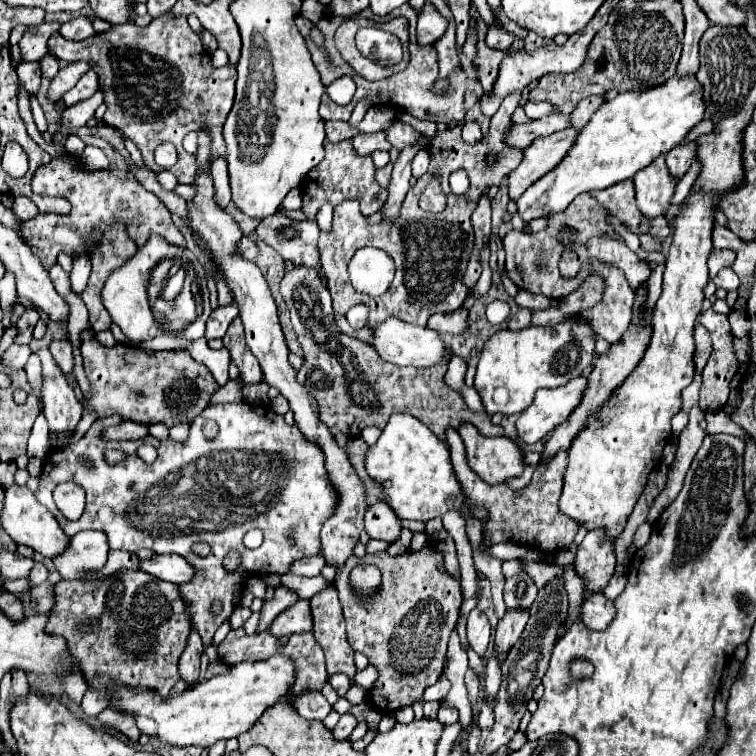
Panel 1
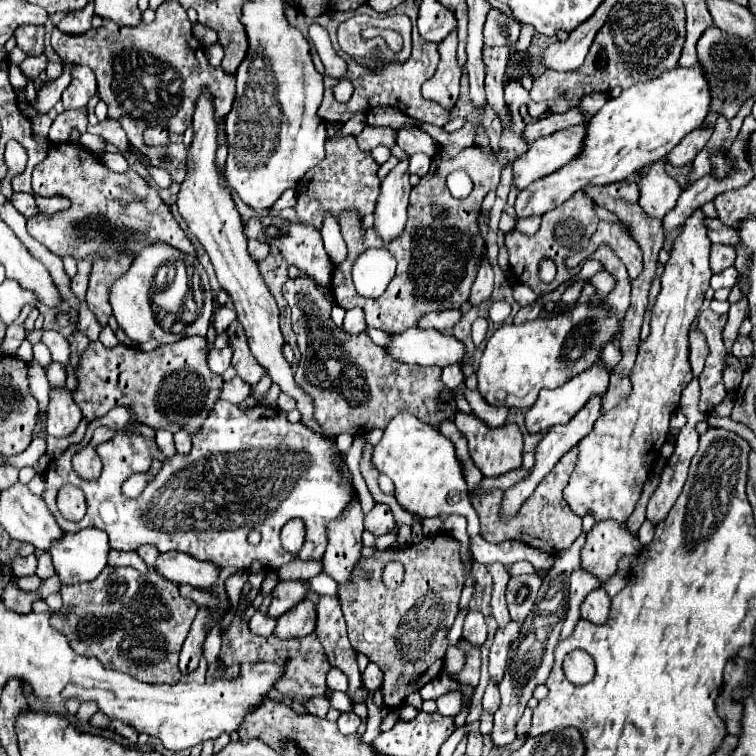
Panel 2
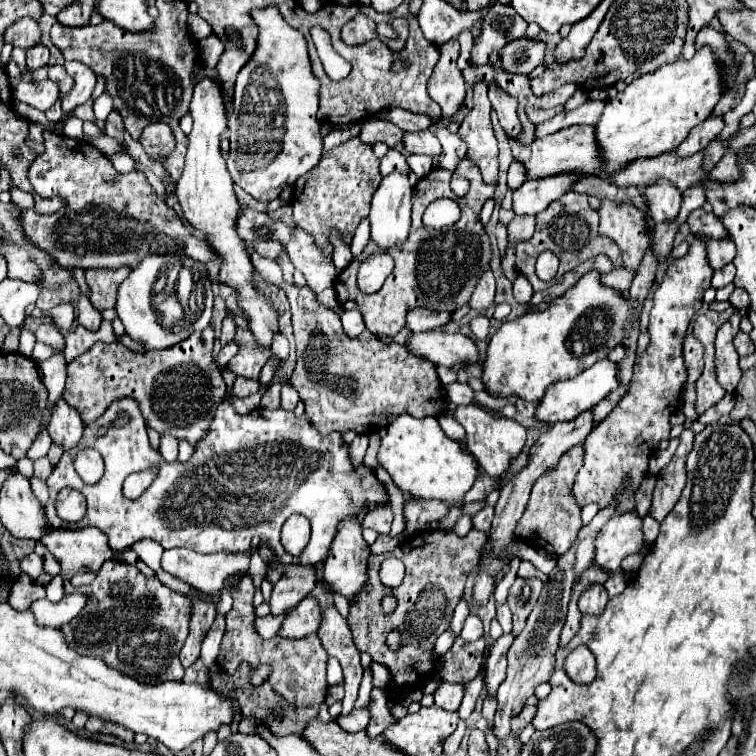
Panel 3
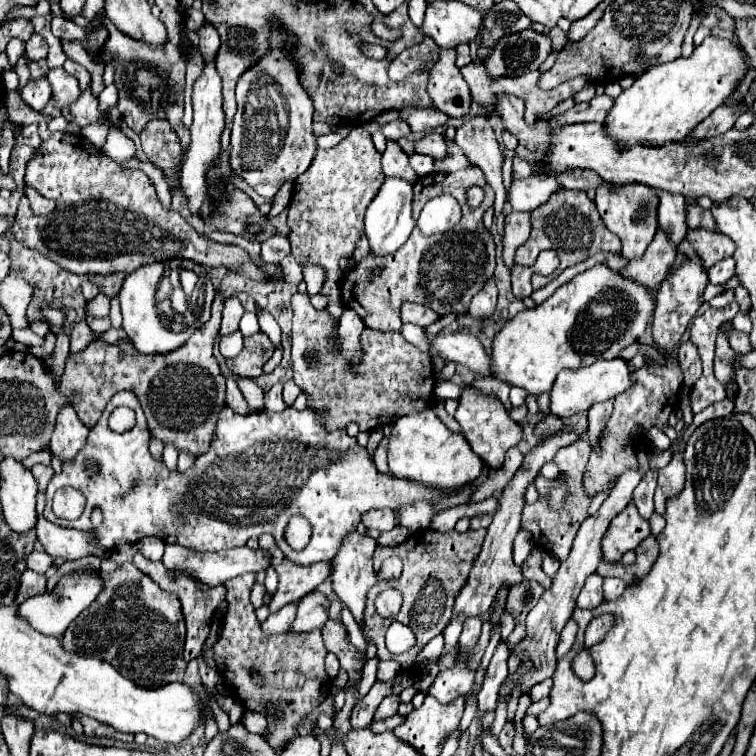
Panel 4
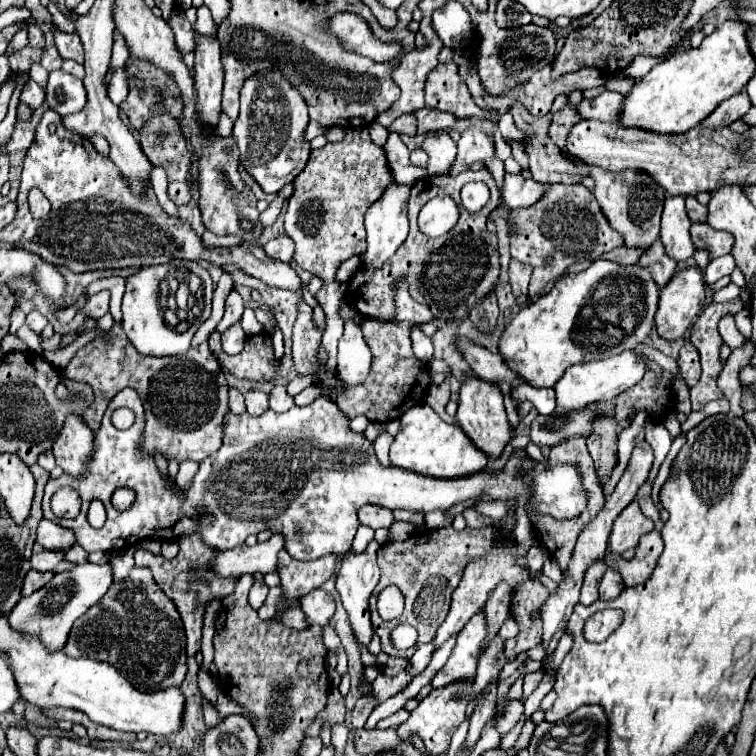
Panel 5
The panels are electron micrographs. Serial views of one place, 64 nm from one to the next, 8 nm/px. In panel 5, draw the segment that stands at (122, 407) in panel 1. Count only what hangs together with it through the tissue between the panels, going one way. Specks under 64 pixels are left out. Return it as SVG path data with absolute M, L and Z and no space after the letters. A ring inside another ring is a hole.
M224 272L214 290L210 318L194 334L190 350L180 356L142 356L124 336L122 324L112 326L110 338L98 338L80 348L62 374L64 378L84 382L94 390L94 404L84 412L84 422L96 430L112 396L116 396L122 388L134 388L146 410L144 452L154 454L154 450L158 450L166 458L172 456L178 462L188 458L202 462L206 456L216 452L224 434L222 420L228 412L228 384L216 356L208 346L208 338L224 314L224 300L230 290L232 278Z

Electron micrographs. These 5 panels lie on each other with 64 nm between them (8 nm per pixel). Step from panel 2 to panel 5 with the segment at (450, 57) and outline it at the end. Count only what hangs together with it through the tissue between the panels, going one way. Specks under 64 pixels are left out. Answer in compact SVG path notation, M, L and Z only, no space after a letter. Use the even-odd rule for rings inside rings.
M454 62L438 64L426 80L426 106L456 114L458 119L490 120L497 122L500 117L496 112L478 108L468 92L466 82L458 74Z

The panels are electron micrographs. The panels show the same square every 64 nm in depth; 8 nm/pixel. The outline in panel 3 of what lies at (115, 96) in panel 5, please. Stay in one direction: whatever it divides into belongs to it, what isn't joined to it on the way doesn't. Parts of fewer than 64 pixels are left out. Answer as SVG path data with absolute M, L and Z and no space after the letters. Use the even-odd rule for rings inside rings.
M102 94L102 96L94 102L94 114L96 114L96 118L98 118L100 122L104 122L104 120L108 118L110 110L112 110L112 98L110 98L108 94Z

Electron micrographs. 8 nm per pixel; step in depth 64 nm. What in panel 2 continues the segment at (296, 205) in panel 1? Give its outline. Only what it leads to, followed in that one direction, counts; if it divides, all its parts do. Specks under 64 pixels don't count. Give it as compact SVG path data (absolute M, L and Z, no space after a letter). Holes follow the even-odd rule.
M289 188L282 196L274 203L273 210L280 211L285 208L293 208L296 204L298 191L296 188Z

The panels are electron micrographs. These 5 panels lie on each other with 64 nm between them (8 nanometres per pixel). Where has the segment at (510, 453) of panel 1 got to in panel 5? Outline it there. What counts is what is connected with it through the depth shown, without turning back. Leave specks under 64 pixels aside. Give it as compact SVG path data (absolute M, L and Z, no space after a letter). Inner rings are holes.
M468 378L462 384L460 398L458 398L458 412L456 412L458 426L468 434L468 438L480 452L484 452L486 456L492 456L492 458L498 458L502 454L504 446L510 444L510 440L514 438L514 432L516 432L514 428L510 428L502 400L504 398L502 398L502 392L498 390L498 386L494 386L492 382L480 380L480 378Z

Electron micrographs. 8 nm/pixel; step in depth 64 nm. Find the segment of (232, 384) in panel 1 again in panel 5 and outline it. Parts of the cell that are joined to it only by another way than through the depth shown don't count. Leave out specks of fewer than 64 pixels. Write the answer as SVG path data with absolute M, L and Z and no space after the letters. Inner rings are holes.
M250 390L246 394L246 410L251 416L259 416L268 409L268 394L260 390Z

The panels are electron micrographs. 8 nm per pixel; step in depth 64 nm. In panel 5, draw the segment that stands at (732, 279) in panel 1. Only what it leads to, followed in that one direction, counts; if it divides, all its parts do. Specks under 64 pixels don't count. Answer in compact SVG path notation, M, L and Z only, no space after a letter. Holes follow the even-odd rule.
M730 254L728 256L720 256L720 258L712 260L706 266L706 282L708 284L714 284L716 280L720 280L724 276L730 276L734 268L736 268L736 264L734 264L734 258Z

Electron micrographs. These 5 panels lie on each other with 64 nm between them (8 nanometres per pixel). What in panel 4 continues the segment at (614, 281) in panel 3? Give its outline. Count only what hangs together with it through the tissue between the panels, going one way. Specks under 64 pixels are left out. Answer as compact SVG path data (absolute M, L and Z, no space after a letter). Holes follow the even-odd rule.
M658 228L654 240L650 242L648 250L640 260L632 260L620 274L634 276L634 280L642 280L648 288L658 288L666 274L670 272L676 258L676 250L672 246L672 240L668 238L668 232Z

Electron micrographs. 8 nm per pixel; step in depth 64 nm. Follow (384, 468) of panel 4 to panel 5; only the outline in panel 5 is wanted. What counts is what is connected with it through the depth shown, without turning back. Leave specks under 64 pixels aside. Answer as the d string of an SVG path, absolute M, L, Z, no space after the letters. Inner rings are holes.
M382 432L376 440L374 440L374 452L376 452L376 458L382 466L388 466L390 464L390 458L388 458L388 450L390 450L390 442L392 442L392 436L388 436L388 432Z

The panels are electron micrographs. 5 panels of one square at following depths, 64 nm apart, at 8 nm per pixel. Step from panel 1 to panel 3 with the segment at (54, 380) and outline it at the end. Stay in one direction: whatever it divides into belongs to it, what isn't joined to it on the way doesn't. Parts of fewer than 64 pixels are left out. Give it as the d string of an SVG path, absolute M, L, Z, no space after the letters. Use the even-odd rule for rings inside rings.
M37 343L34 346L32 359L37 362L44 362L44 360L48 360L52 356L52 348L50 346L46 346L43 343ZM60 398L52 406L52 418L48 424L48 434L52 442L68 450L78 444L78 440L82 438L82 432L84 432L84 424L80 420L80 414L64 398Z

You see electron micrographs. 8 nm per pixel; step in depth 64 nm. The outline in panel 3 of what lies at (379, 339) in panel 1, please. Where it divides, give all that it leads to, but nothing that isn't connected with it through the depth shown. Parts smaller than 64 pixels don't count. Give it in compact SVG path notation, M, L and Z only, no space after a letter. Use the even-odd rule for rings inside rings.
M442 330L412 332L404 346L416 358L428 360L436 366L452 368L454 364L474 364L478 360L476 344L464 334L442 334Z

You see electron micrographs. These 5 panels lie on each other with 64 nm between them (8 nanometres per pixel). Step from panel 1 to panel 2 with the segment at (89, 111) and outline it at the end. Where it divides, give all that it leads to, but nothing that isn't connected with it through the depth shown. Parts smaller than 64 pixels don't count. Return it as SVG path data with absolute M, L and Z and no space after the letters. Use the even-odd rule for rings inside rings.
M88 106L76 108L76 110L64 110L52 124L48 138L50 142L66 142L70 138L70 132L76 128L80 134L86 132L88 126Z

